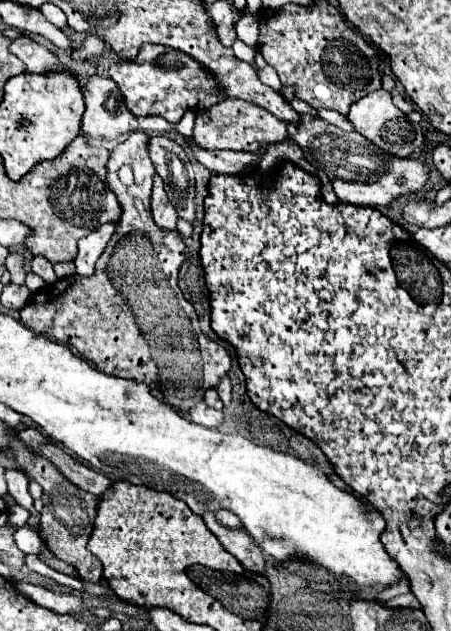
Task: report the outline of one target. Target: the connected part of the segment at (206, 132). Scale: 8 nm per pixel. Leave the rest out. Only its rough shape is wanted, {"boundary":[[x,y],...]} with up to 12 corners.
{"boundary":[[239,99],[197,111],[191,141],[259,153],[285,121]]}

